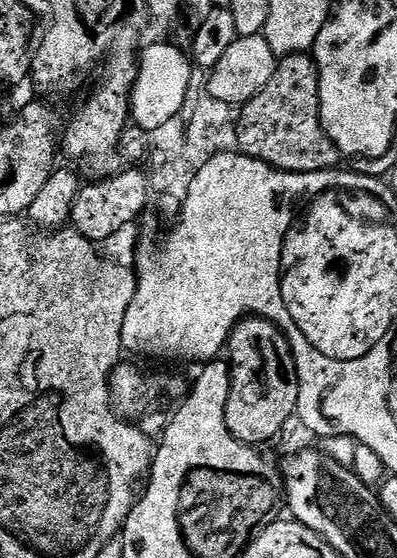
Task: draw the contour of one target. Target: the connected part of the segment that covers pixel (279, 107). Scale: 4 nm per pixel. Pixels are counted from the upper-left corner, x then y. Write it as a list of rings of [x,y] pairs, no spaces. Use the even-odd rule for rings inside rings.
[[[313,55],[283,56],[279,59],[276,74],[272,74],[272,82],[268,82],[268,86],[264,86],[264,90],[260,90],[256,98],[241,105],[236,120],[236,148],[241,155],[271,164],[282,172],[329,172],[339,167],[338,152],[322,125],[318,65],[315,64]]]

